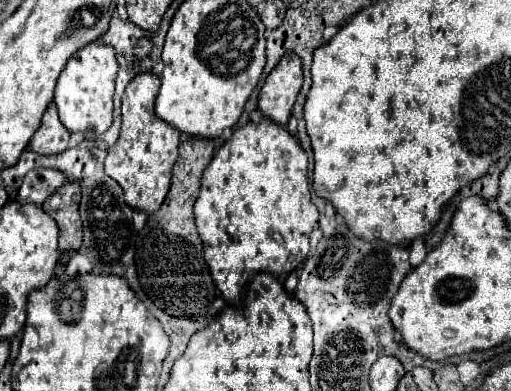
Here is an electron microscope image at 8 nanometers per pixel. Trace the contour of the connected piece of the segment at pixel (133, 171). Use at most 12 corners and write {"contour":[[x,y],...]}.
{"contour":[[137,74],[105,174],[133,210],[169,192],[179,132],[153,110],[161,80]]}

